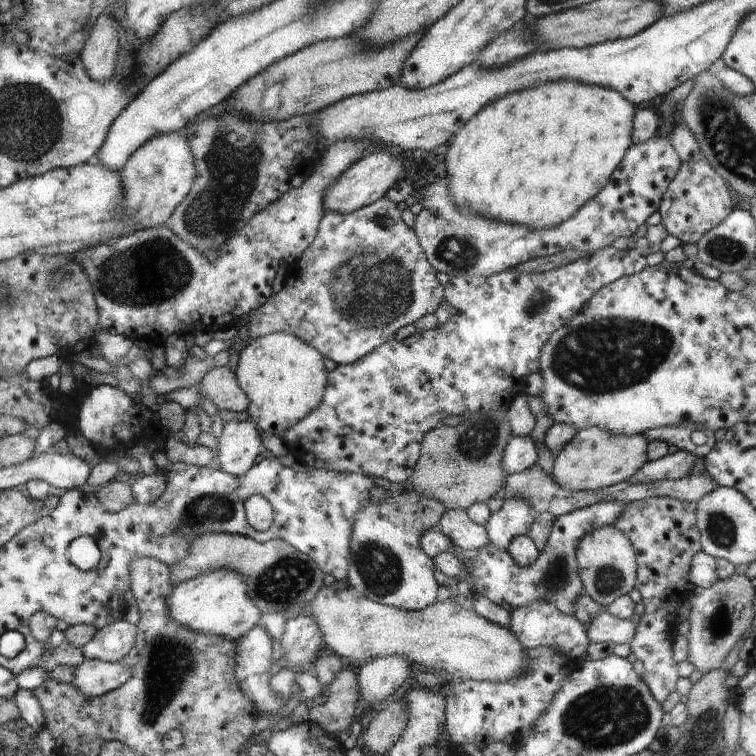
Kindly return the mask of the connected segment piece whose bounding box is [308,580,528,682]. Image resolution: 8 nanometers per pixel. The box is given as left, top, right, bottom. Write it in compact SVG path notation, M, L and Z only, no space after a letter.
M347 580L344 582L335 581L331 586L325 586L322 588L322 590L320 590L320 592L318 592L318 594L312 598L312 602L310 602L310 606L308 606L308 615L312 616L312 618L316 620L318 628L322 630L325 647L329 647L330 649L334 650L338 656L346 656L346 658L350 658L352 661L368 661L372 660L372 658L375 659L378 657L396 655L406 658L406 660L409 660L411 663L415 662L416 664L423 664L424 666L435 668L438 671L446 670L448 674L452 674L452 676L456 676L458 678L463 678L464 681L472 679L476 681L490 680L490 682L498 682L510 680L510 678L516 678L516 676L523 674L528 667L527 649L524 648L524 645L519 641L518 637L511 631L510 628L500 626L499 624L494 624L494 622L486 620L486 618L480 616L479 613L472 610L467 610L455 601L452 602L450 599L436 602L436 604L431 604L430 607L426 607L424 610L409 611L383 605L379 602L370 600L368 597L365 597L363 594L361 594L359 589L351 585Z

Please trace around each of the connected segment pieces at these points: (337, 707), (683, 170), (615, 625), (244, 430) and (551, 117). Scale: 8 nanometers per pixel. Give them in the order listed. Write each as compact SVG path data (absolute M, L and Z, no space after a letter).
M343 667L329 684L328 700L309 710L309 720L320 725L328 735L337 737L346 732L354 720L361 693L357 671Z
M699 160L698 162L683 163L675 179L667 188L667 192L663 196L663 204L660 207L661 224L668 234L676 236L678 240L681 240L682 245L686 245L698 242L703 234L706 234L711 228L718 226L732 211L730 188L714 168L708 164L708 161Z
M606 607L588 622L586 634L589 642L612 642L612 644L631 644L637 625L630 619L620 620L612 616Z
M240 420L225 422L217 443L221 470L230 476L244 476L250 471L262 446L254 423Z
M555 80L512 92L468 120L448 146L448 186L462 212L488 220L546 230L580 212L606 186L632 144L631 101L612 88Z

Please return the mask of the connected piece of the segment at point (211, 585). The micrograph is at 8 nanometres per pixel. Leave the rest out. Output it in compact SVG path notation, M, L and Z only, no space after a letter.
M212 570L175 585L171 596L168 596L167 605L170 618L177 620L180 626L226 640L242 638L246 632L260 624L263 616L255 601L248 596L244 576L232 570Z

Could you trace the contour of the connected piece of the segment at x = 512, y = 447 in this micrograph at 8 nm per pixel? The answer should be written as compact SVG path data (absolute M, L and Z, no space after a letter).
M530 436L509 440L507 448L504 448L503 460L500 460L500 466L506 474L519 473L537 464L538 454L534 442Z

